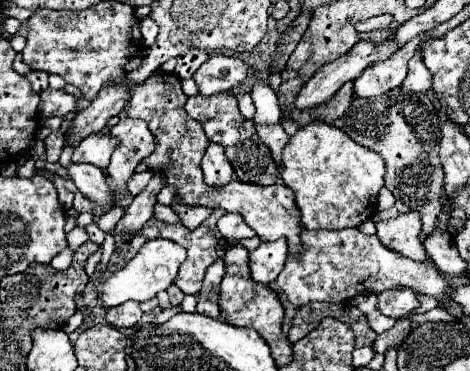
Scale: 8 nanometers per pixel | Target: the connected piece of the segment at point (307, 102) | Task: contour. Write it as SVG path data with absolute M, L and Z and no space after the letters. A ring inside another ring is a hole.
M388 37L388 39L386 39L382 45L378 45L378 47L372 45L372 43L368 43L368 41L356 43L346 55L342 55L340 59L336 59L336 61L324 65L314 77L310 77L310 79L304 83L304 87L300 89L300 93L298 93L298 97L296 97L296 101L294 101L294 105L296 105L298 109L314 109L314 107L320 107L320 105L326 103L346 81L358 79L358 77L362 75L362 71L364 71L368 65L372 65L372 63L376 63L376 61L382 61L382 59L388 59L396 49L398 49L398 45L394 45L392 37Z

